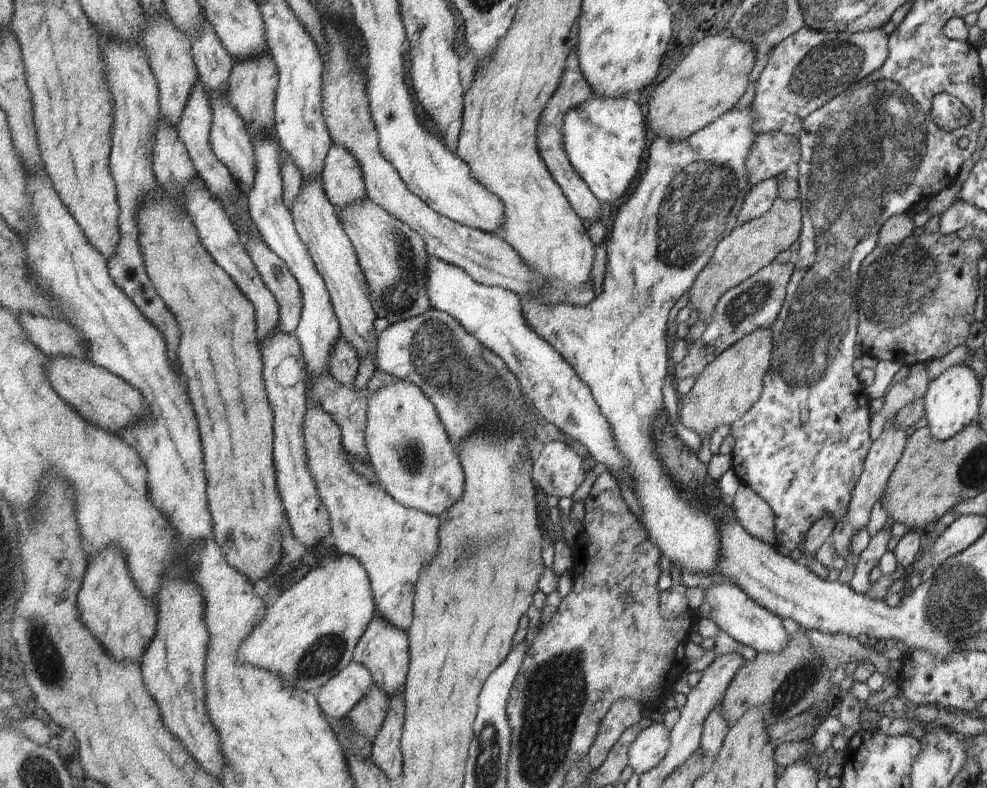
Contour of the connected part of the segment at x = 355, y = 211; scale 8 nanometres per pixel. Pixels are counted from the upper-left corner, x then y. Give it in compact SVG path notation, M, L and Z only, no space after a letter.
M369 198L339 211L339 220L354 242L360 265L370 283L377 316L386 318L392 324L431 310L432 304L427 292L429 254L422 234L391 216Z

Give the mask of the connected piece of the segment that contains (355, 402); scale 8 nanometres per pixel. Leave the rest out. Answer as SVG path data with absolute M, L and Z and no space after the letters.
M327 372L323 377L314 379L314 390L311 393L320 402L319 406L331 413L333 418L336 418L340 424L342 441L346 452L372 468L366 441L366 428L368 423L368 400L373 396L373 392L369 389L358 391L354 384L341 385Z

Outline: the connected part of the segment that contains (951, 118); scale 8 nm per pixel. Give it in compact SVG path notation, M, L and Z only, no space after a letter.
M939 93L930 100L930 117L940 130L946 132L969 123L962 117L965 110L967 107L958 98L947 93Z

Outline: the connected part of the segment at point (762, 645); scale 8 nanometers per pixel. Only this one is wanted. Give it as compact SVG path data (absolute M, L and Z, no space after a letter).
M714 583L703 590L703 599L697 610L700 616L696 620L711 620L718 630L722 630L738 643L752 648L755 653L779 652L789 638L781 626L782 619L760 607L739 587L729 583Z

